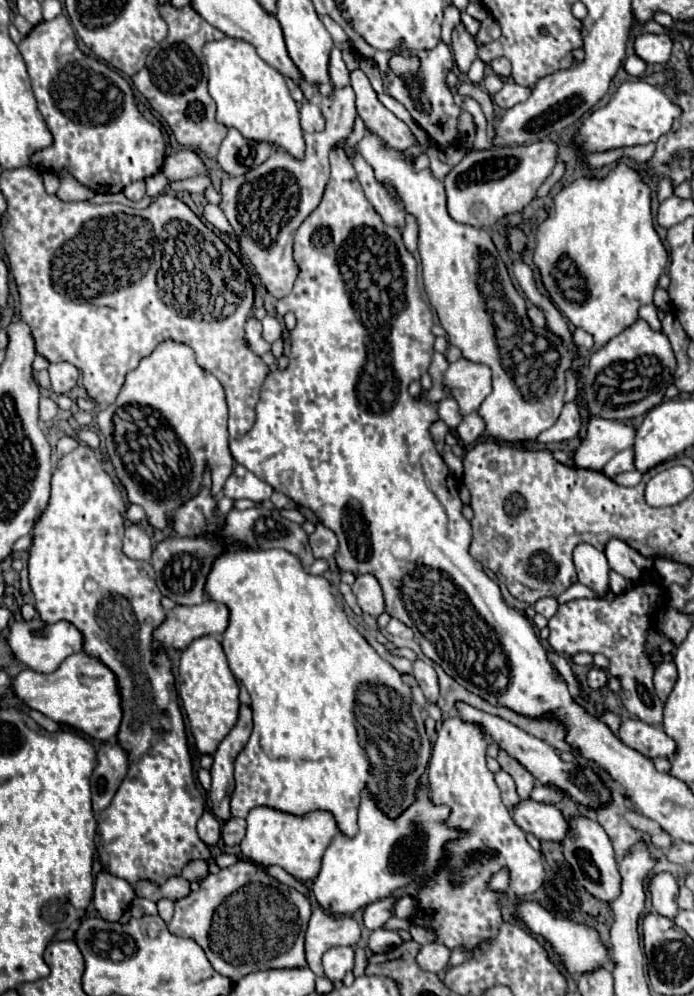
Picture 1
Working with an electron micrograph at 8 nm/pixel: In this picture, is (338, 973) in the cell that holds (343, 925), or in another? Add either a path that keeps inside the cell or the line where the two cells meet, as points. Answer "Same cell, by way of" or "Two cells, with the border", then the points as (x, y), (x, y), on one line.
Two cells, with the border (324, 976), (322, 957), (323, 954), (327, 952), (327, 950), (329, 950), (329, 948), (334, 948), (335, 946), (350, 946), (353, 948)

